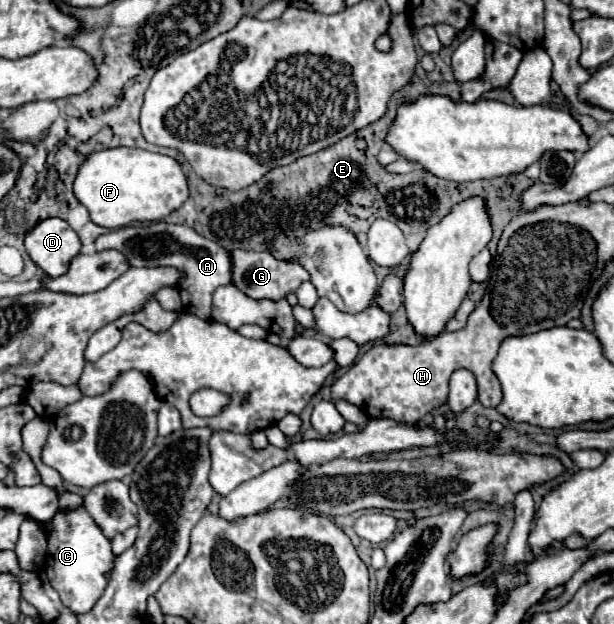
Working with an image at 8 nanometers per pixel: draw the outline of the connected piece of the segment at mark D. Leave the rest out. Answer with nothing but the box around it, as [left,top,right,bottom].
[25,218,81,276]

